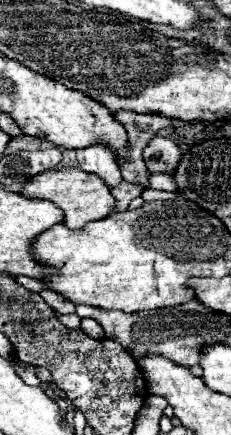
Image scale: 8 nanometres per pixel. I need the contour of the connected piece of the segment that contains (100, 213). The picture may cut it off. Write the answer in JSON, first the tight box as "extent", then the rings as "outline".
{"extent":[20,168,114,230],"outline":[[[58,168],[42,172],[24,184],[20,194],[28,198],[38,198],[38,200],[44,198],[54,202],[64,212],[64,224],[74,230],[82,228],[92,220],[106,218],[108,214],[112,214],[114,208],[114,198],[110,194],[110,188],[96,174],[86,174],[78,168]]]}

